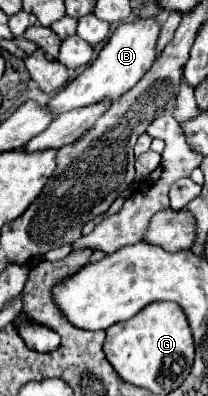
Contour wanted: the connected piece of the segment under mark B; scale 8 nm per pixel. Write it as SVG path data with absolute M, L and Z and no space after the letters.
M154 18L134 20L132 24L120 24L114 30L108 44L100 50L98 58L76 80L72 80L66 88L56 92L46 108L52 114L62 114L62 112L68 112L74 108L98 104L102 100L110 100L110 102L118 100L124 92L128 92L146 74L146 70L156 60L154 46L156 46L158 34L160 34L160 26L156 24Z

